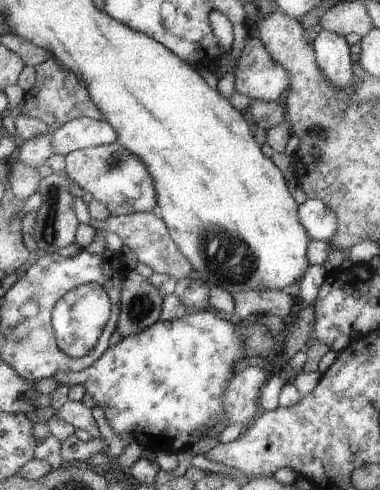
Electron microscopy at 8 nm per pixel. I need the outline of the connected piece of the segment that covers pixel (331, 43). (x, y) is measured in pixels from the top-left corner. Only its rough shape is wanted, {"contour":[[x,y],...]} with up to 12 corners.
{"contour":[[344,34],[314,38],[324,76],[338,90],[354,82],[355,48]]}

